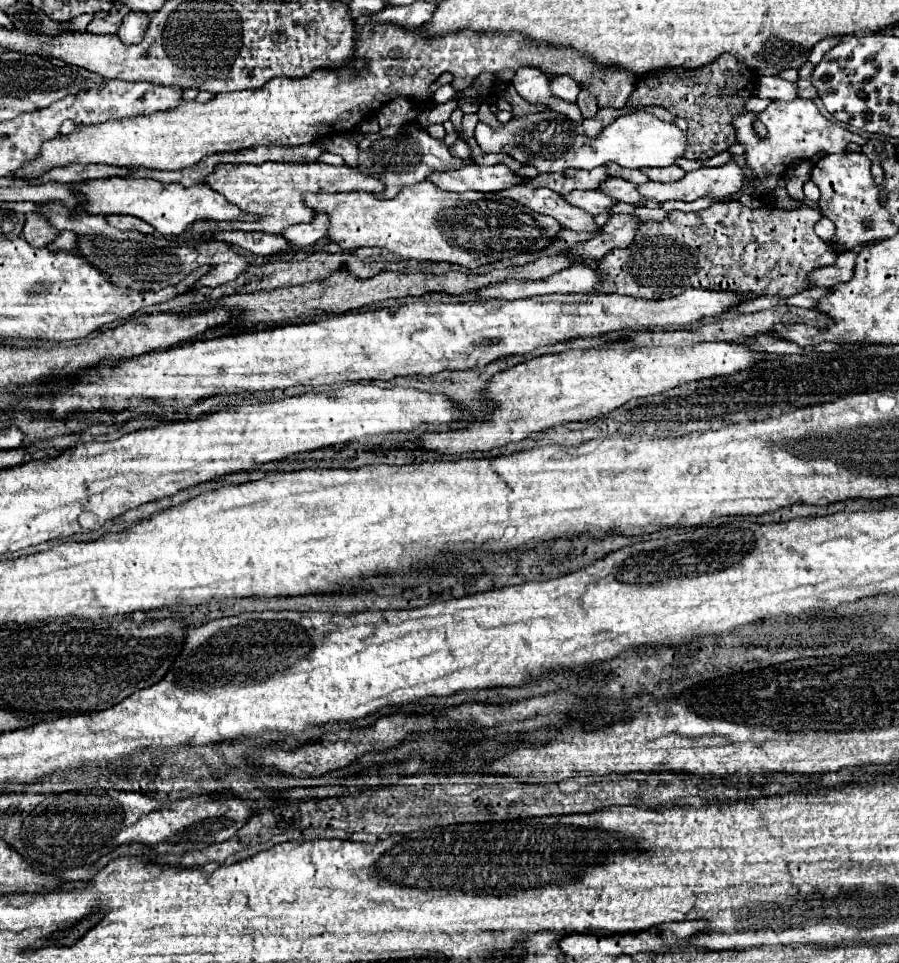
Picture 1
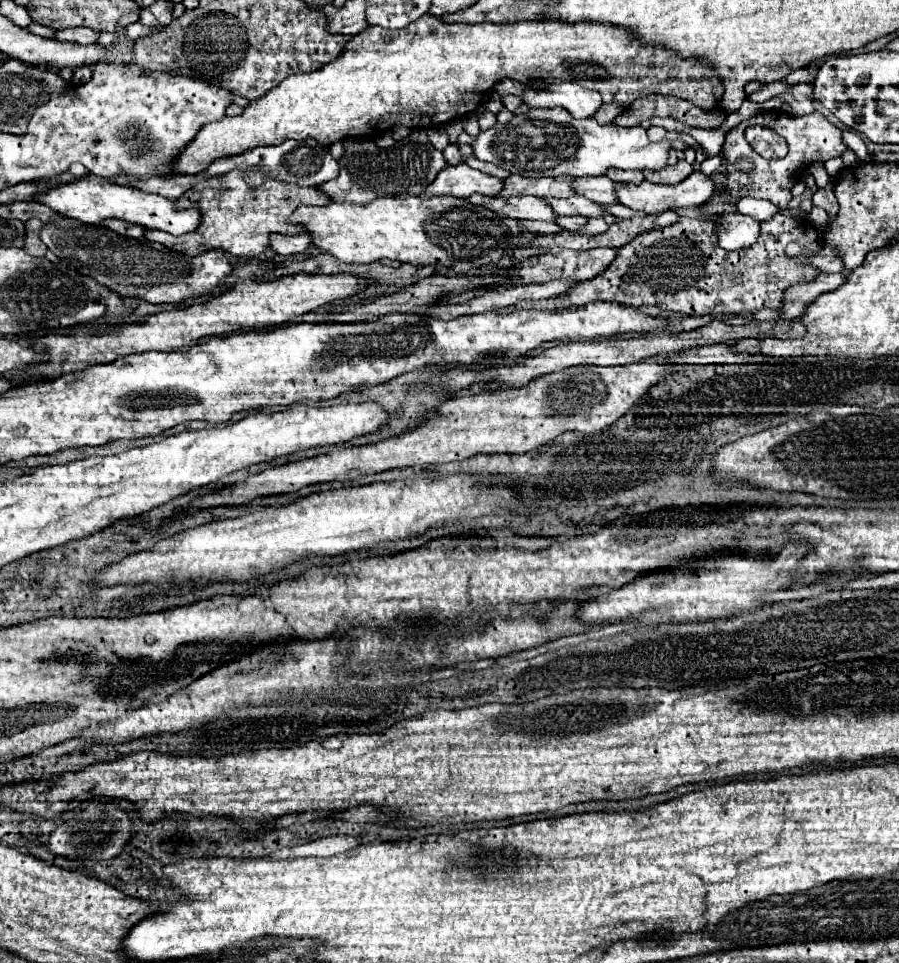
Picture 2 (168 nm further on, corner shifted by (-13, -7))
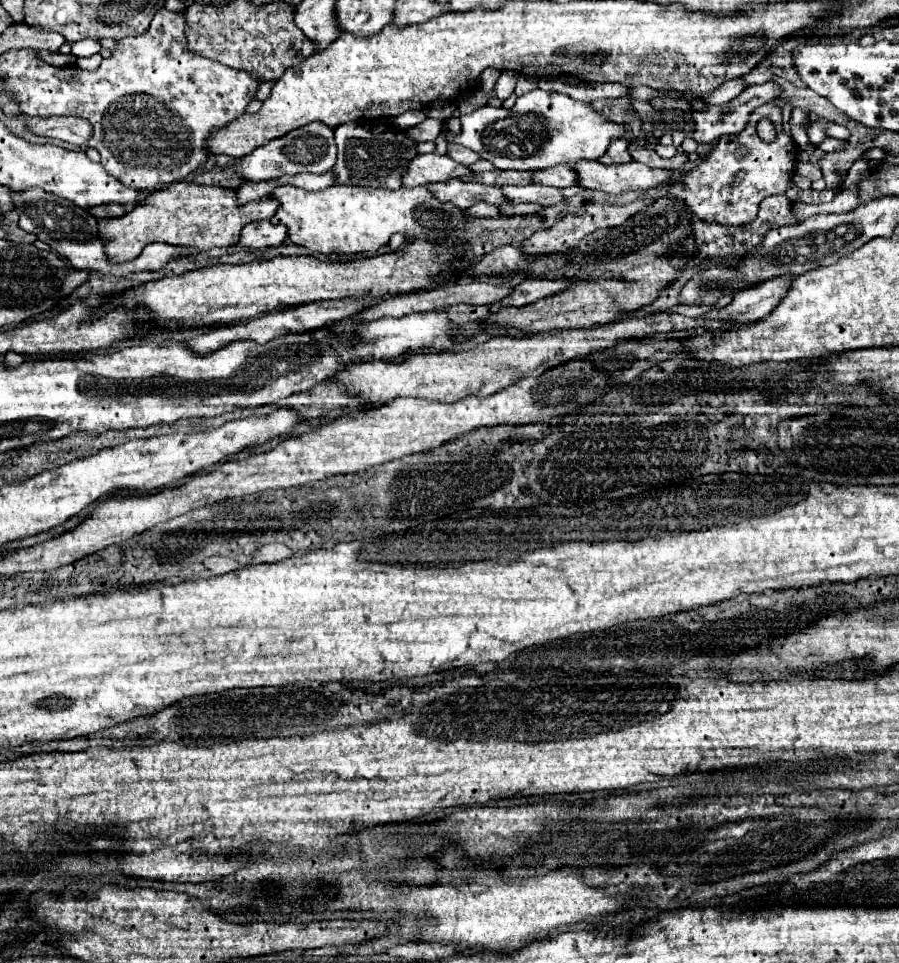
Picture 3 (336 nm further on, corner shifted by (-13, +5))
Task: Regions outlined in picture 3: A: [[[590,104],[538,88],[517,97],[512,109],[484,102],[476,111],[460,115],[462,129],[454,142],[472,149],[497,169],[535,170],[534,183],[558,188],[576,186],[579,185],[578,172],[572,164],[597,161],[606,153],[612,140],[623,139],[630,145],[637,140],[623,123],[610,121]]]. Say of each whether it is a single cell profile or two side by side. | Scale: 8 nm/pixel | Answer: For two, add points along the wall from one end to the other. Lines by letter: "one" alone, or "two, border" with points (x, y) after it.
A: two, border (570, 166), (567, 163), (561, 163), (535, 170)

